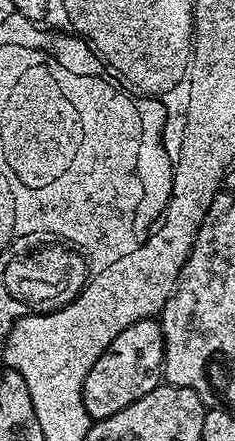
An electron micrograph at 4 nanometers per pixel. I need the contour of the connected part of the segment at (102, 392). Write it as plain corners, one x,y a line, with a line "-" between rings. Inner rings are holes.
158,320
138,321
133,327
126,328
93,363
93,371
83,384
85,411
92,422
104,421
107,417
125,411
137,399
149,395
164,380
163,375
163,327

